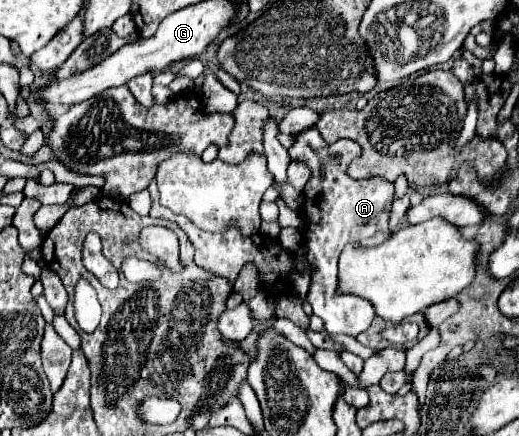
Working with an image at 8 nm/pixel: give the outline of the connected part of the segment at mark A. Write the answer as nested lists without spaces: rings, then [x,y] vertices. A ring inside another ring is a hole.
[[[306,129],[294,137],[292,147],[288,149],[290,159],[296,163],[304,163],[312,169],[312,178],[304,187],[304,203],[300,205],[298,213],[302,217],[302,243],[306,259],[312,267],[310,289],[308,289],[308,303],[312,311],[324,319],[328,333],[344,333],[356,337],[358,333],[366,331],[374,319],[374,305],[358,297],[354,293],[338,293],[338,255],[348,243],[358,243],[362,247],[376,247],[386,237],[390,237],[388,219],[390,207],[394,201],[394,185],[384,177],[370,177],[362,181],[354,181],[346,175],[348,165],[362,155],[358,143],[350,139],[338,139],[334,145],[324,145],[324,139],[318,137],[318,129]],[[328,155],[340,155],[340,165],[330,165]]]

